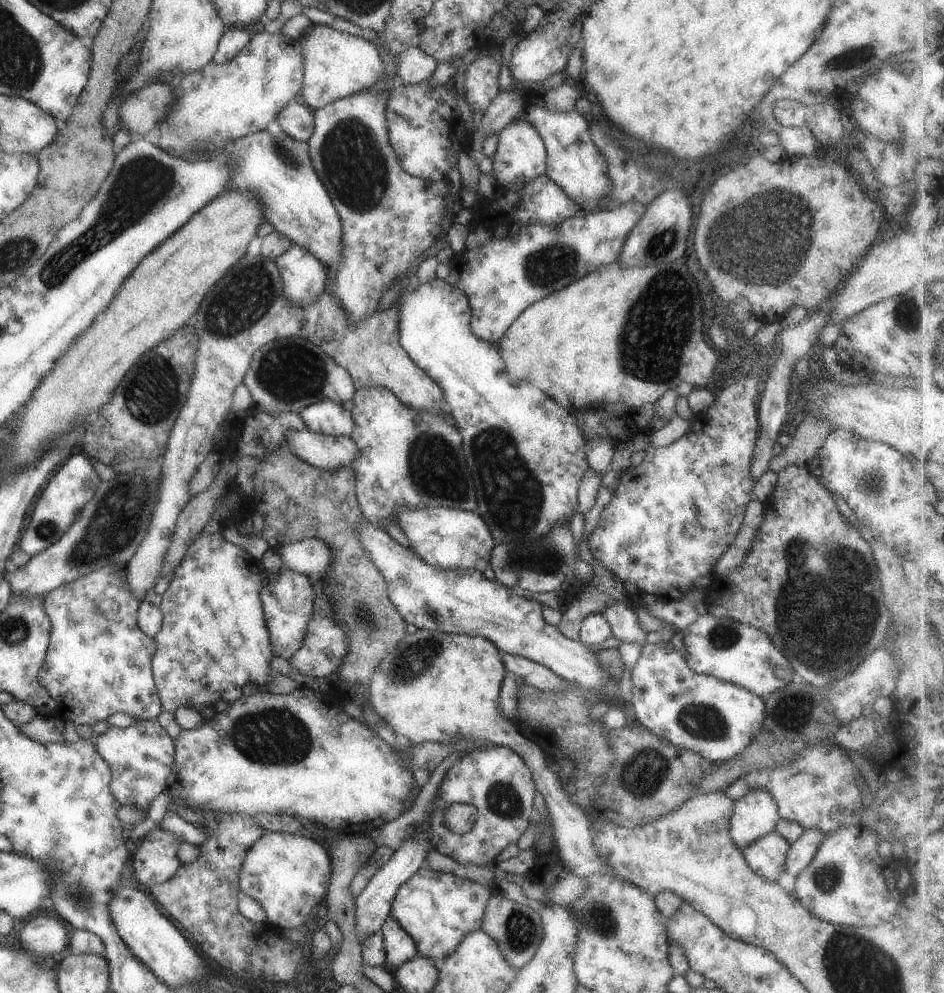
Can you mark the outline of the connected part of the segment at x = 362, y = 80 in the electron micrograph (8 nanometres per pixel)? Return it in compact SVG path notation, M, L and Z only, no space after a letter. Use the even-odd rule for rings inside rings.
M312 23L299 36L302 54L302 81L298 101L315 110L338 98L370 89L380 81L383 65L377 47L361 36L341 32L328 25Z

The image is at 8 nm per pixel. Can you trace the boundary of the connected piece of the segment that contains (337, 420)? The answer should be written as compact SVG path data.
M329 399L316 400L297 413L304 426L314 433L347 437L353 428L351 413Z

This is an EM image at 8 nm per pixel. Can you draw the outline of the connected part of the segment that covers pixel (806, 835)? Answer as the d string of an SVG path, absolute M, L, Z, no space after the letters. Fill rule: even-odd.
M815 827L803 829L803 832L793 842L790 842L782 872L789 873L794 877L801 872L815 856L819 844L826 834Z

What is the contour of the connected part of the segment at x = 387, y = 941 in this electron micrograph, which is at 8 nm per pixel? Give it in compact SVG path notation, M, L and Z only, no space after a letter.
M391 915L385 918L379 931L389 966L399 966L417 954L415 943Z

